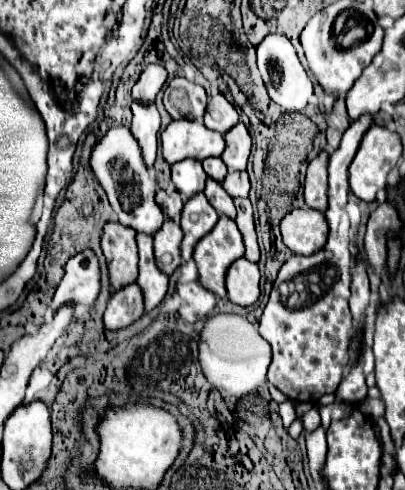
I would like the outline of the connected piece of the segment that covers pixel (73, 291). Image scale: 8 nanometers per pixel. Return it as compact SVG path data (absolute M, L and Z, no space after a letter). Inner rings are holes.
M84 249L76 253L68 265L64 279L60 281L56 293L54 293L54 309L58 309L64 303L74 305L90 305L100 295L100 267L90 267L90 249ZM92 287L92 289L90 289Z

